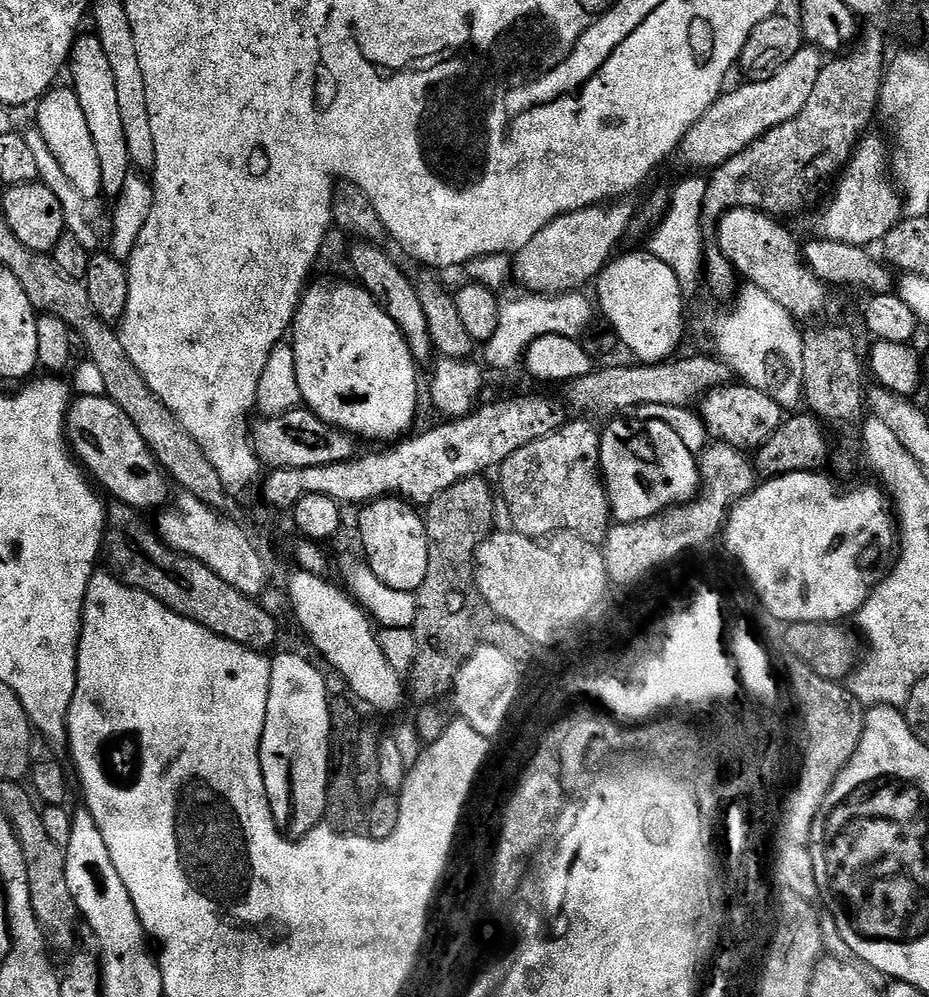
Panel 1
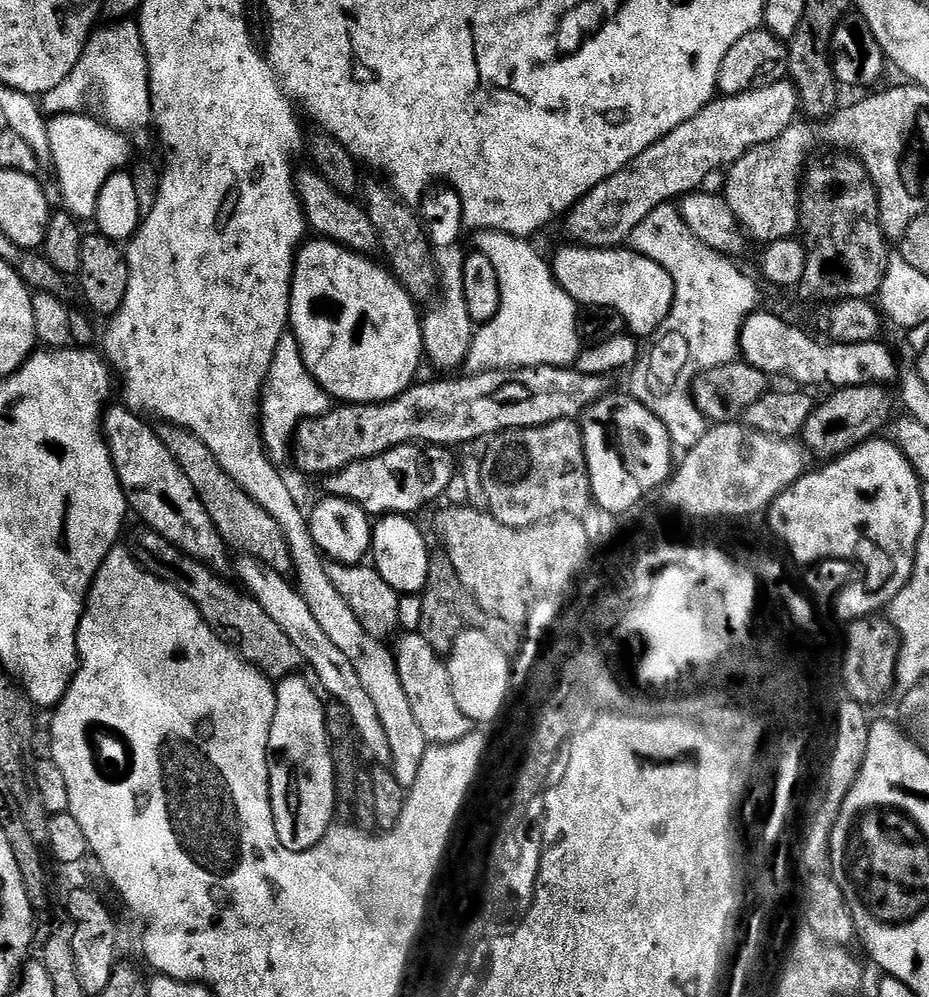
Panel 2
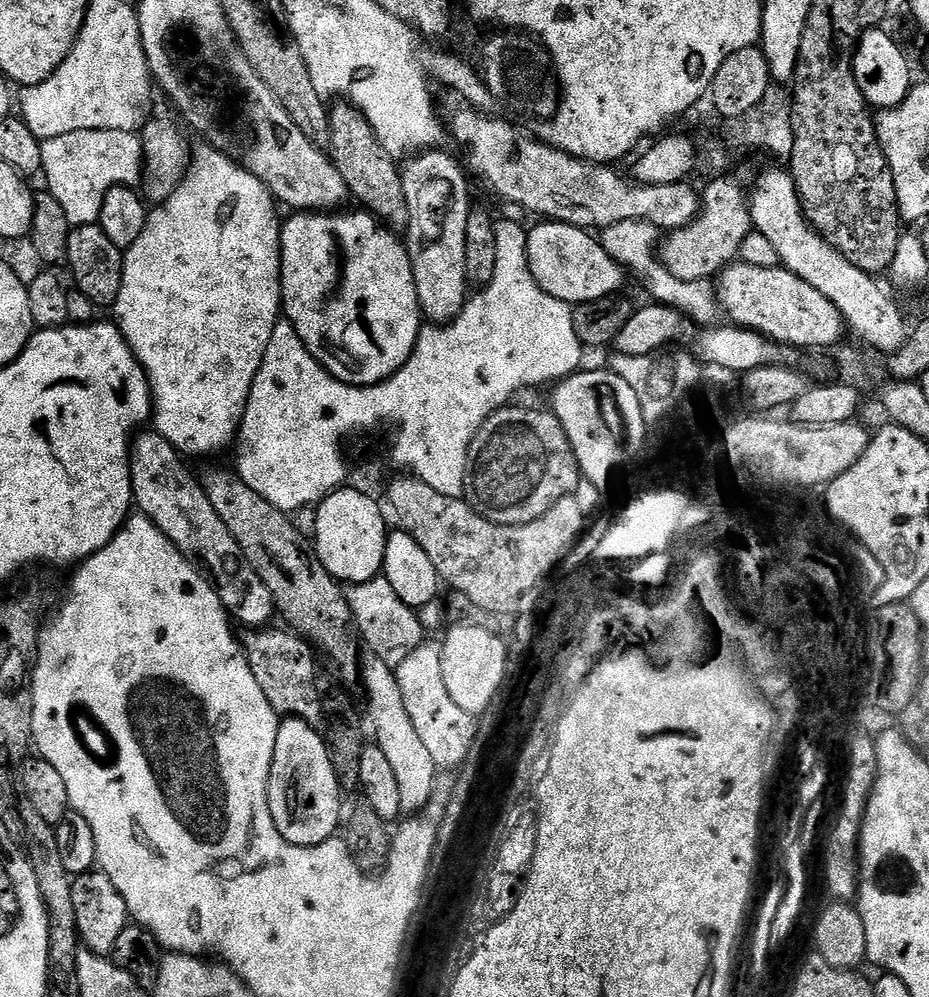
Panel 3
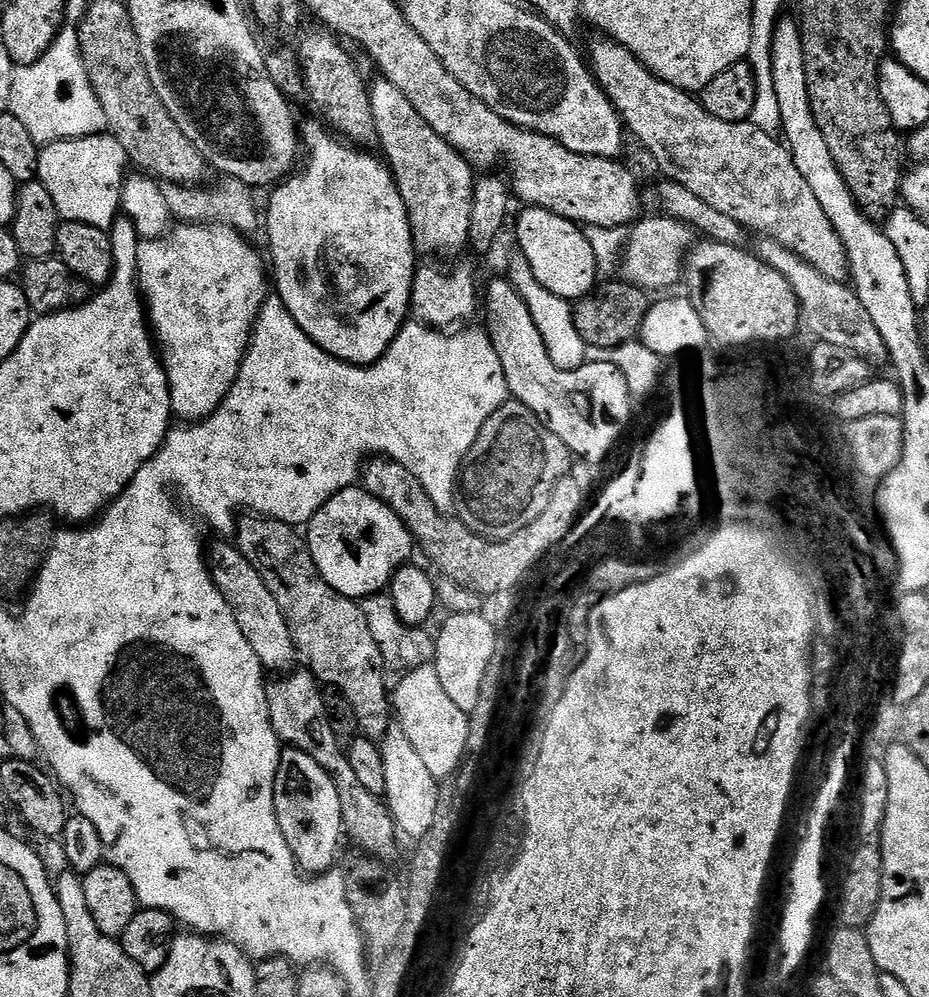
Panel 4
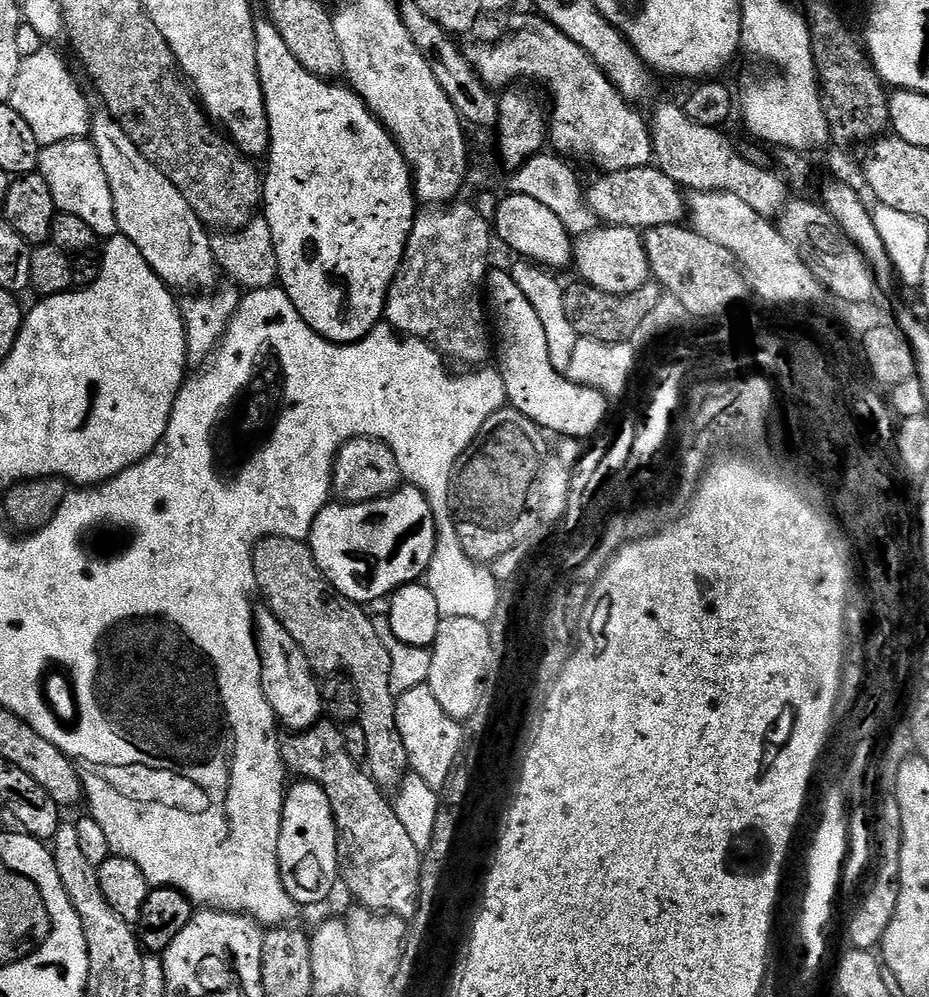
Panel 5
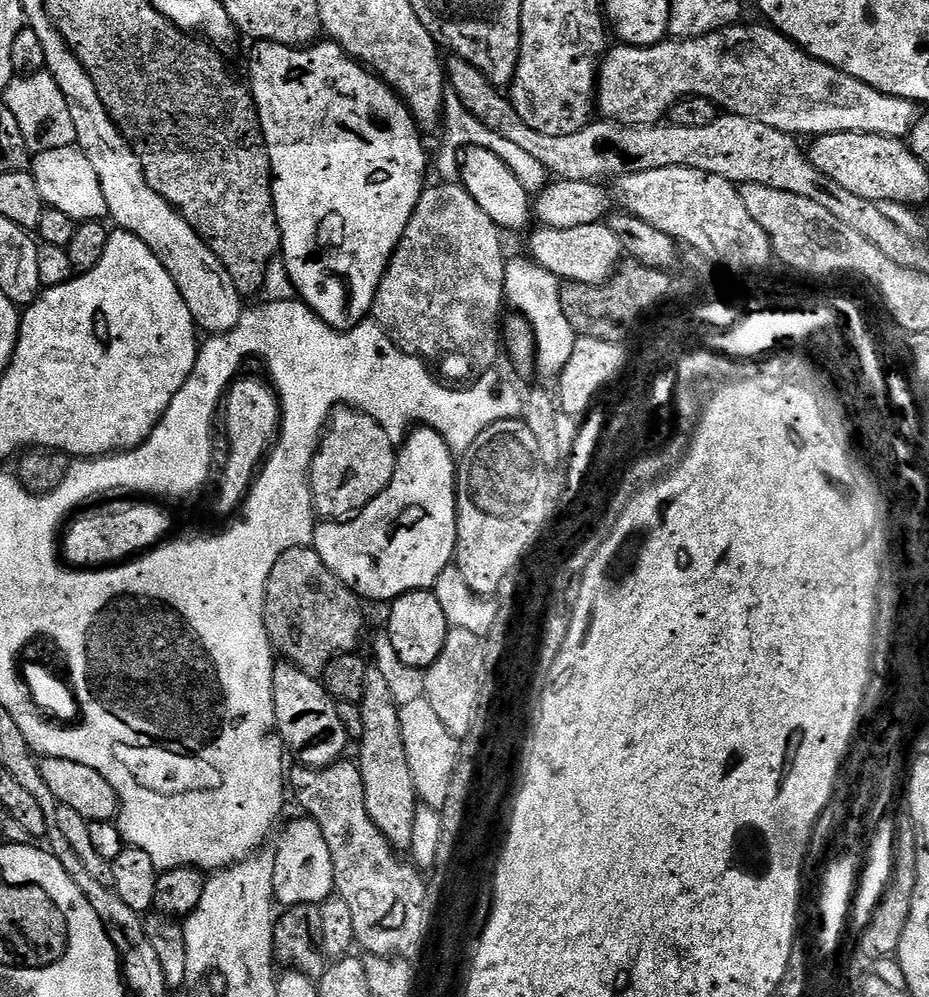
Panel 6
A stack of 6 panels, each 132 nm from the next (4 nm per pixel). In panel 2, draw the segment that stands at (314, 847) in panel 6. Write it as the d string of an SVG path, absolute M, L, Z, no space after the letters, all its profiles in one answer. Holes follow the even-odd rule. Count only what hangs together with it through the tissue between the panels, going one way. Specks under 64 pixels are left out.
M287 676L275 685L276 709L268 739L268 796L272 799L274 826L278 842L282 842L286 850L295 852L305 852L321 843L329 828L333 827L336 816L336 771L328 739L328 720L324 716L326 704L320 701L321 693L314 687L313 681L305 676Z

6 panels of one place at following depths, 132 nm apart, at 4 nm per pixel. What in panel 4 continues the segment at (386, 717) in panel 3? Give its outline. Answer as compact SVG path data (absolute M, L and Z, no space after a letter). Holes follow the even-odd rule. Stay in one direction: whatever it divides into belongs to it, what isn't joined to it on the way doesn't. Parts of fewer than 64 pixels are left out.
M393 726L384 739L379 741L382 762L386 765L386 790L383 799L386 801L390 814L394 818L397 829L413 841L418 841L433 825L434 813L437 812L440 784L426 770L422 757L414 750L410 738L406 738L406 730Z

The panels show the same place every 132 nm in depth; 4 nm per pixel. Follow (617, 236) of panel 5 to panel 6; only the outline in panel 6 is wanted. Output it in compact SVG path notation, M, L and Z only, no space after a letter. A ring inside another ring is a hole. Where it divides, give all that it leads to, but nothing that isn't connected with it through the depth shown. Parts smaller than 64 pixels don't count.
M607 223L574 226L574 230L554 230L543 226L535 230L537 232L528 240L527 255L561 282L573 280L583 284L603 284L621 263L620 243Z

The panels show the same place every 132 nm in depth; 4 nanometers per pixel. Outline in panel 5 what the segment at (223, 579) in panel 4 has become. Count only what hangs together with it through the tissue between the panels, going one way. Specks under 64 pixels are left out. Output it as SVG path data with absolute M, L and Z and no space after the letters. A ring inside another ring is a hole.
M267 606L255 609L254 627L258 658L262 666L260 685L266 694L266 702L270 702L274 710L277 721L283 727L285 724L288 732L305 732L306 729L321 723L325 715L322 688L318 683L317 673L313 672L306 654L302 654L302 646L294 642L286 626L278 622L276 615Z

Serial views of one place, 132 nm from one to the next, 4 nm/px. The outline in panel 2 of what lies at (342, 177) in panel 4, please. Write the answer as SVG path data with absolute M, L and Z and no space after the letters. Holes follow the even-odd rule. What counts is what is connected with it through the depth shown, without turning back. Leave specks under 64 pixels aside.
M312 238L301 243L299 252L296 253L296 264L292 267L292 293L290 294L290 310L288 311L288 323L291 335L296 337L302 362L306 370L322 386L322 390L327 392L333 401L344 404L384 404L388 400L398 398L408 388L412 387L417 379L416 371L420 368L420 360L425 359L424 343L422 342L422 330L420 322L421 313L416 313L417 301L412 299L410 293L396 280L391 271L383 263L375 264L371 255L363 252L351 252L349 248L334 243L332 240L323 238Z

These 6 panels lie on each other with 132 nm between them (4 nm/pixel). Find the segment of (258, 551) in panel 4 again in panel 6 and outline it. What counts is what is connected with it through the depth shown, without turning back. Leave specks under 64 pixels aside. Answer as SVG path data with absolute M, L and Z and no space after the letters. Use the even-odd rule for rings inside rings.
M291 548L286 550L274 562L274 570L270 570L270 578L266 582L266 594L262 600L268 603L268 616L276 616L280 624L272 624L272 628L280 628L280 646L276 649L287 663L301 668L306 674L316 676L323 673L326 665L335 656L352 654L360 644L360 635L364 632L364 612L360 609L361 597L351 592L345 584L335 576L322 562L315 548ZM377 670L371 673L366 682L364 699L358 707L364 723L364 737L358 741L358 763L362 774L362 790L366 794L366 814L370 814L370 822L382 830L397 853L404 854L412 847L418 797L414 790L414 774L410 774L410 762L406 762L398 705L391 696L386 678Z

